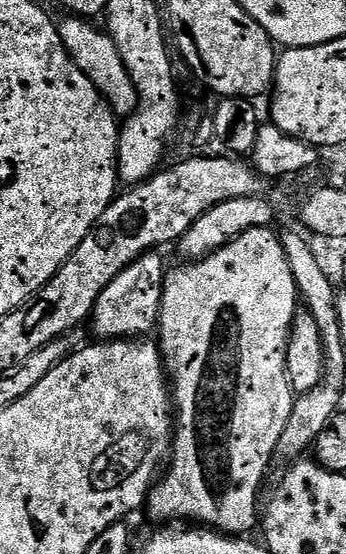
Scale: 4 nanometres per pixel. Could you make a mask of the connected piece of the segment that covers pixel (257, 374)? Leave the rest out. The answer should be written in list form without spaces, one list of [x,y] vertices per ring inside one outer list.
[[[251,228],[225,247],[206,256],[204,260],[180,263],[180,268],[172,267],[167,273],[167,280],[163,284],[163,313],[159,315],[157,332],[158,335],[163,335],[161,351],[169,361],[169,368],[173,373],[173,404],[177,409],[178,428],[173,445],[173,463],[166,469],[167,477],[163,481],[160,479],[157,486],[152,487],[145,505],[146,511],[151,511],[153,519],[163,520],[159,522],[194,522],[224,534],[247,534],[254,524],[256,527],[255,503],[259,500],[259,487],[267,476],[267,467],[273,464],[275,448],[281,434],[285,433],[286,423],[294,412],[297,397],[287,373],[287,354],[291,346],[291,332],[295,327],[297,309],[301,304],[300,290],[295,284],[290,260],[286,257],[280,237],[273,233],[271,228]]]

